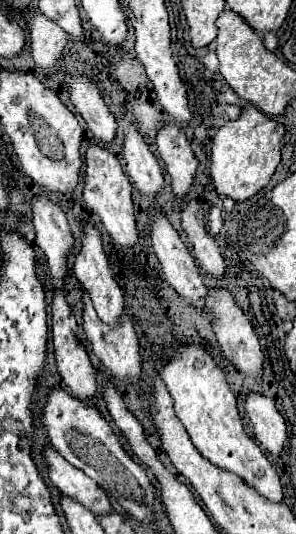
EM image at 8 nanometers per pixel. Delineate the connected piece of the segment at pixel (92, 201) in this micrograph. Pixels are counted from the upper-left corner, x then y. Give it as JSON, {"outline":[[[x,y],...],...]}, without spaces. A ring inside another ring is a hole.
{"outline":[[[91,143],[85,149],[83,199],[91,207],[91,211],[101,217],[101,223],[111,235],[113,243],[121,247],[131,247],[137,243],[137,217],[133,211],[133,201],[131,201],[131,181],[123,173],[119,159],[109,149],[97,143]]]}

